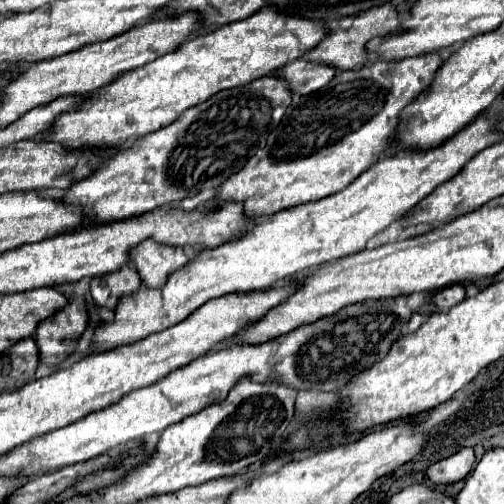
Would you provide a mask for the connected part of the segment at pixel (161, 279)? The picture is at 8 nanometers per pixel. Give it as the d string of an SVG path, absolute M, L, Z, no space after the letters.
M142 242L132 250L132 262L148 288L162 288L168 276L190 262L182 246L158 246L158 242Z

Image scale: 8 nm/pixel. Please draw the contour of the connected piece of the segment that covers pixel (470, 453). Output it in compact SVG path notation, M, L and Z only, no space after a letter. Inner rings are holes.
M462 448L460 452L432 464L426 474L430 480L436 484L450 484L456 480L462 480L474 466L474 450L472 448Z

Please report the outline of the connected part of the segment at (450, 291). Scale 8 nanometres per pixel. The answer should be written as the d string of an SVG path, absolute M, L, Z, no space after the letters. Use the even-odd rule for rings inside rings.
M452 284L448 288L442 288L434 294L436 298L436 306L438 310L450 310L452 306L460 304L464 298L466 298L466 290L462 284Z

